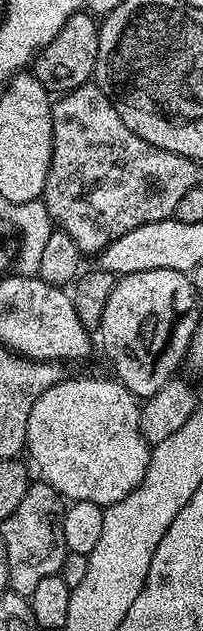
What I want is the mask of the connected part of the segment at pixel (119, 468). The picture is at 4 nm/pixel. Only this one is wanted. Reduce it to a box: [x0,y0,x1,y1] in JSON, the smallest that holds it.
[25,377,151,509]

